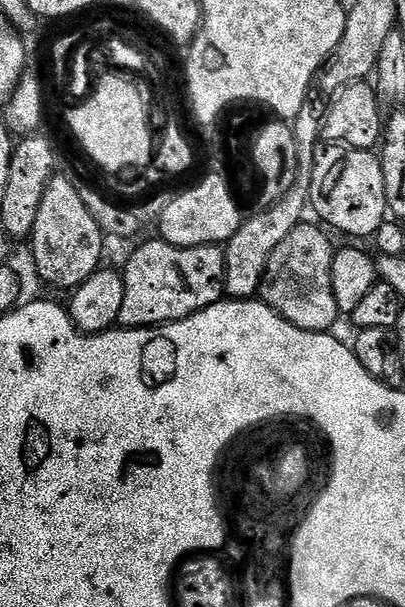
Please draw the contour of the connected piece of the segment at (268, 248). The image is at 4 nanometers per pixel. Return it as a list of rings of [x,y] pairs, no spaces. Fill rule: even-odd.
[[[312,108],[302,110],[299,117],[292,119],[293,135],[299,151],[299,164],[297,165],[297,182],[285,195],[272,204],[266,205],[266,210],[253,214],[244,219],[241,227],[224,243],[225,251],[225,293],[233,300],[253,300],[258,297],[261,281],[267,268],[267,260],[271,260],[271,252],[291,236],[296,226],[302,225],[301,218],[307,214],[309,206],[309,189],[313,175],[313,155],[323,138],[323,118],[316,114]]]

